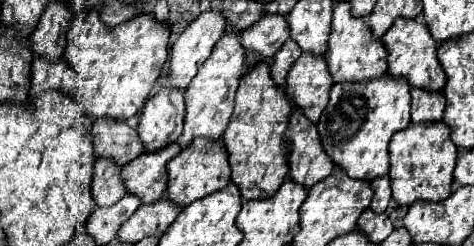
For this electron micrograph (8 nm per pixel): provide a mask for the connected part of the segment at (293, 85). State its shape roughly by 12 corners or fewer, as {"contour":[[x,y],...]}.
{"contour":[[303,53],[287,75],[289,97],[315,123],[331,85],[325,55]]}

